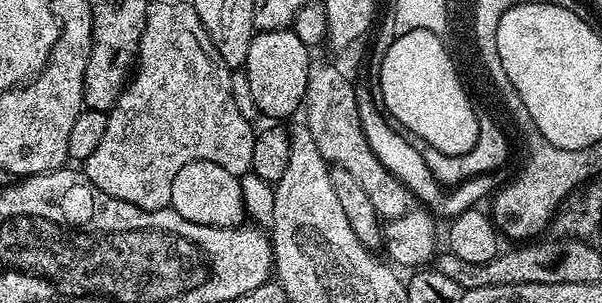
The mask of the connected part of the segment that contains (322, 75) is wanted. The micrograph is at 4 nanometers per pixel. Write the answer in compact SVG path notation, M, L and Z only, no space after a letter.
M321 66L312 71L303 103L304 125L315 136L315 145L330 167L338 166L351 172L357 183L367 191L375 212L381 219L398 218L414 205L412 192L380 162L365 135L357 103L359 95L351 78L333 66Z

